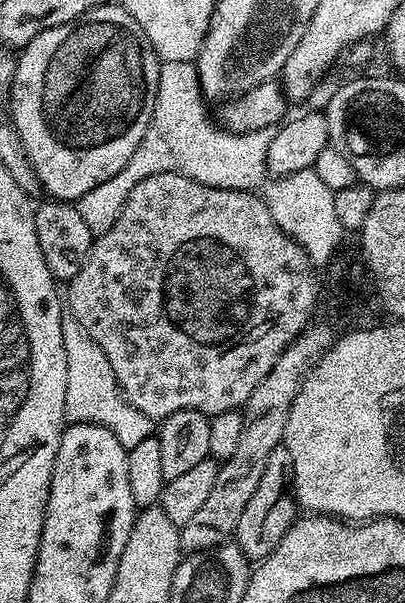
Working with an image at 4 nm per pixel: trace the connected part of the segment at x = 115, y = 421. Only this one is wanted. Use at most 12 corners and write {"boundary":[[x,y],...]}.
{"boundary":[[62,318],[67,422],[108,427],[126,449],[155,432],[112,363]]}

